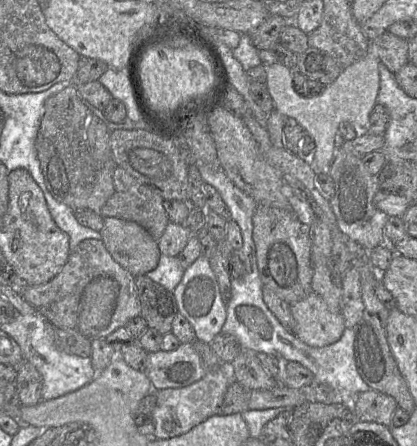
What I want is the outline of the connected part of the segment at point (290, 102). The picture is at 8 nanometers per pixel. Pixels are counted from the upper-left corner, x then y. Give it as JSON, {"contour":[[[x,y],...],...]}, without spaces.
{"contour":[[[370,43],[370,52],[364,58],[344,69],[322,93],[311,98],[302,97],[293,89],[291,69],[278,62],[264,66],[267,89],[274,103],[274,110],[295,119],[315,141],[316,148],[309,161],[316,174],[329,173],[336,153],[336,133],[342,123],[350,123],[358,136],[368,133],[369,117],[377,103],[376,98],[380,85],[379,64],[380,60],[373,53]]]}

